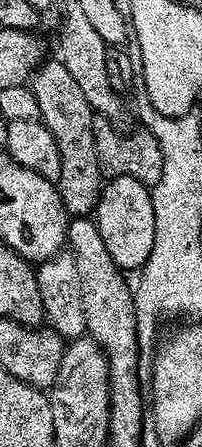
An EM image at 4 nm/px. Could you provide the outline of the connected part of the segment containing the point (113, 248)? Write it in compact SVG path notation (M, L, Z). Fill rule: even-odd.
M117 175L113 182L106 184L97 201L95 220L99 235L103 235L103 243L107 243L107 251L111 251L111 259L122 271L140 270L145 260L151 255L151 247L155 243L155 211L153 210L153 194L150 186L141 182L137 175Z

